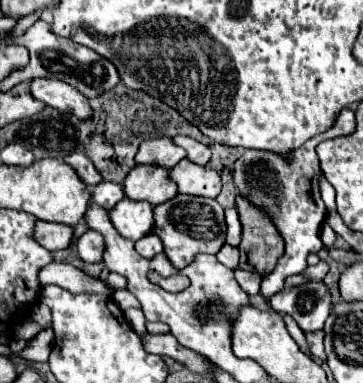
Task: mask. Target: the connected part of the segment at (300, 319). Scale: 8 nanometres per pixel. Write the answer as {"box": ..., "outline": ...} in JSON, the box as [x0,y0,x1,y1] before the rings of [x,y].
{"box":[271,281,331,333],"outline":[[[309,281],[275,295],[271,307],[277,313],[291,315],[305,333],[313,333],[323,329],[323,323],[331,313],[331,295],[323,281]]]}

